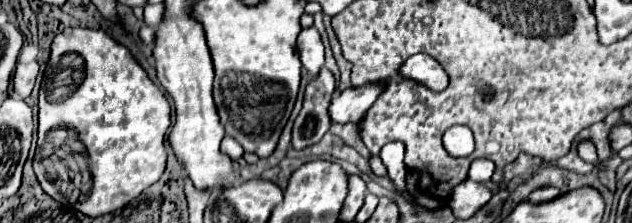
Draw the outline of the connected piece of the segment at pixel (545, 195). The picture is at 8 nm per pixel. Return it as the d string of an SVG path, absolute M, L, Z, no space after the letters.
M548 186L548 188L540 188L540 190L536 190L536 192L532 192L530 194L530 198L528 198L528 202L530 204L538 204L538 202L552 202L554 198L558 198L562 192L558 190L558 188L552 188L552 186Z

